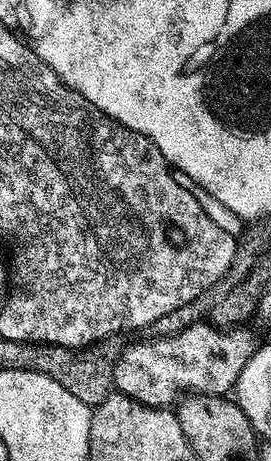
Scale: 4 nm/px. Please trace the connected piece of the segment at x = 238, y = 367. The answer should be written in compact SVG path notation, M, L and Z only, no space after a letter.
M201 323L186 329L173 337L152 339L150 343L129 344L114 367L113 383L117 393L124 393L143 405L155 409L172 407L181 400L182 395L201 397L223 397L231 394L236 387L236 380L252 357L254 344L247 328L237 327L227 331L216 328L211 323Z

